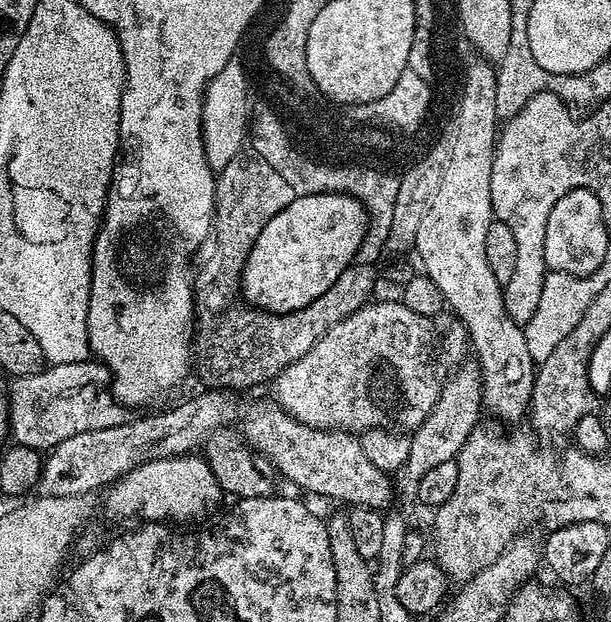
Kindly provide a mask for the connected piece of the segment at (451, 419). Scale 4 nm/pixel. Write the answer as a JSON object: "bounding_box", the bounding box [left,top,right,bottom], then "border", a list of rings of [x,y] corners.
{"bounding_box":[397,363,483,493],"border":[[[464,363],[444,380],[435,408],[425,418],[425,422],[421,422],[421,426],[410,433],[409,458],[405,458],[403,467],[397,473],[397,480],[403,483],[405,491],[418,493],[421,478],[425,478],[427,471],[433,470],[433,466],[438,466],[440,462],[449,462],[458,457],[461,446],[467,444],[480,423],[479,412],[482,408],[483,378],[474,363]]]}

